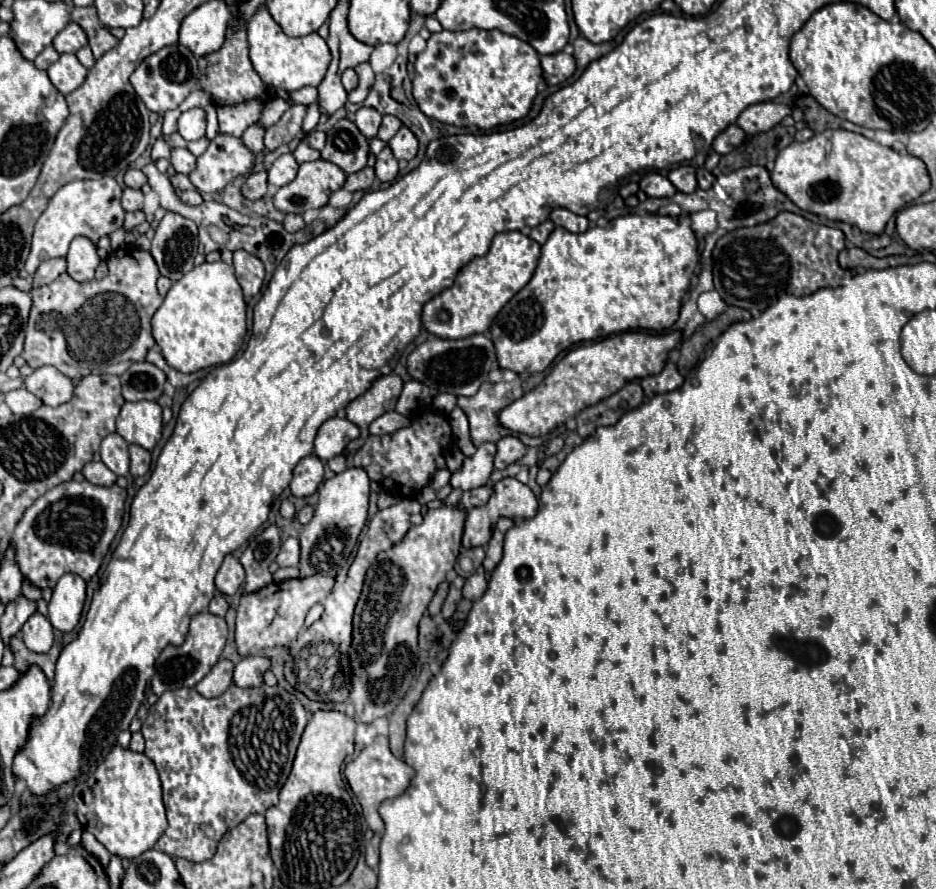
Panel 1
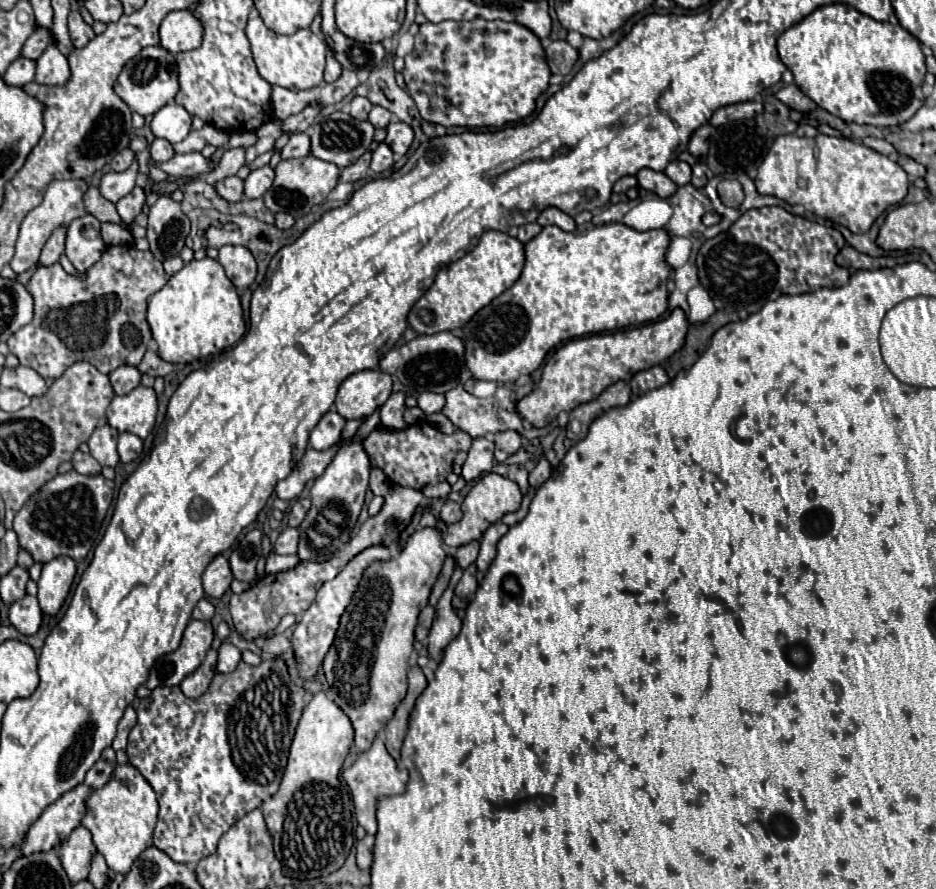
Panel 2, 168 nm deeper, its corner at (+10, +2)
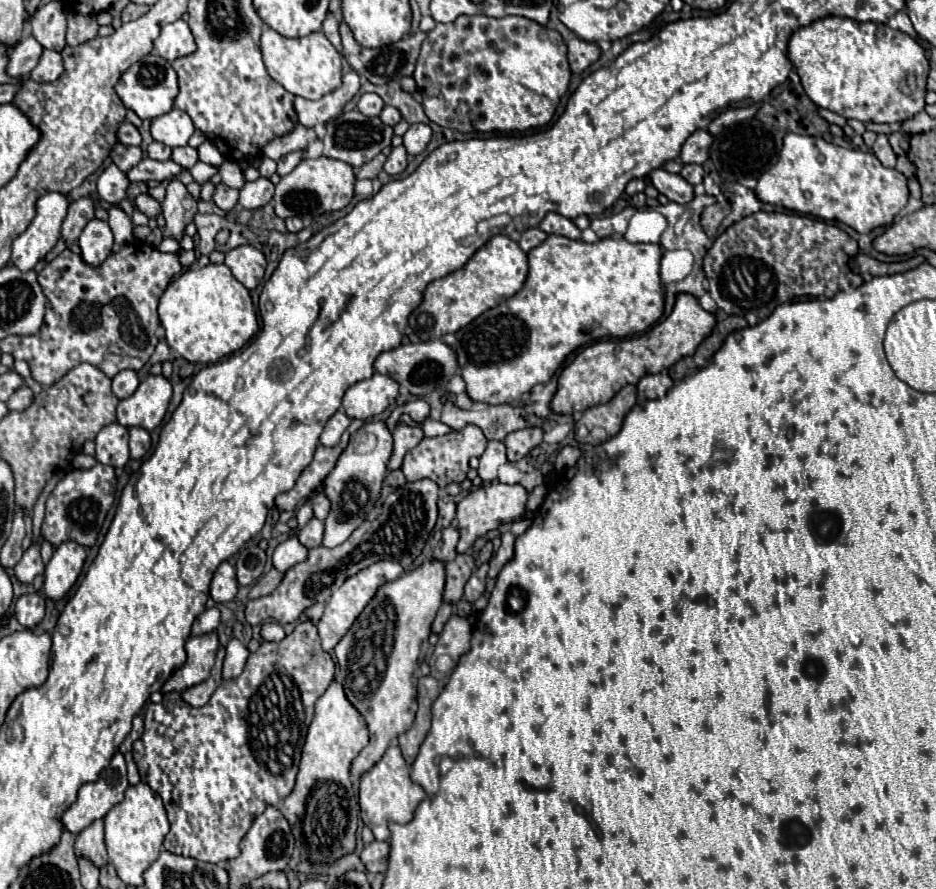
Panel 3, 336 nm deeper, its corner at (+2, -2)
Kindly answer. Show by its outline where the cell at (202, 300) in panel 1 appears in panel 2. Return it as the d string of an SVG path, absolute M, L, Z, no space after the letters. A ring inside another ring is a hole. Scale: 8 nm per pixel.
M213 258L203 260L191 260L183 266L177 274L169 278L169 282L151 296L149 308L147 308L147 324L153 332L155 342L159 344L159 356L165 362L175 364L187 364L195 358L205 358L209 354L215 354L227 346L233 346L243 334L245 334L245 322L243 322L243 310L237 296L237 290L233 282L225 276L223 266Z

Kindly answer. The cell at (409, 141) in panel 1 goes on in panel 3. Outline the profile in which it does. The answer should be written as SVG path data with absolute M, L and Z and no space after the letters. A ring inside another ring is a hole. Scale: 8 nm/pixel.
M411 124L403 136L403 144L409 154L421 154L431 140L431 128L427 124Z

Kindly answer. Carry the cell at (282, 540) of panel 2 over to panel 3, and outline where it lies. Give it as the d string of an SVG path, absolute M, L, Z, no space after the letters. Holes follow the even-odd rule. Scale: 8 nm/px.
M311 518L311 522L299 532L299 540L301 540L301 544L307 546L307 548L317 548L317 546L321 546L323 532L325 532L323 520Z

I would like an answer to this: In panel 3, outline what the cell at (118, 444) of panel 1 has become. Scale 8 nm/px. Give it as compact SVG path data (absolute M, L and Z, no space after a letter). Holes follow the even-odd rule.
M113 422L101 428L101 432L95 438L95 458L101 464L113 466L113 468L123 468L129 460L129 432L125 426Z

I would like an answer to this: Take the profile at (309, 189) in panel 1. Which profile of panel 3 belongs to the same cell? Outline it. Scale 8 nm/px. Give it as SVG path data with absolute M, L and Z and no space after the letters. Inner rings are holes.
M303 158L297 168L289 174L289 176L283 176L281 182L277 184L275 188L275 214L279 218L289 218L289 216L299 216L299 218L315 218L315 216L321 216L321 214L327 214L327 212L335 212L335 210L341 210L345 208L351 200L353 200L353 188L355 188L355 172L353 172L353 166L349 166L347 162L341 162L341 160L333 160L333 158Z

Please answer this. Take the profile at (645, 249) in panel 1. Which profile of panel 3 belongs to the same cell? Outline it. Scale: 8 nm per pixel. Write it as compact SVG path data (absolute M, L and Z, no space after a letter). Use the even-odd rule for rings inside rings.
M547 236L547 240L543 244L539 244L537 248L527 252L527 262L529 262L529 274L527 280L523 284L523 290L519 290L515 296L507 298L505 302L497 304L495 308L483 312L479 318L475 318L471 324L467 324L465 328L461 328L455 338L455 354L457 354L457 362L459 362L459 374L467 384L467 396L473 402L485 402L491 406L497 404L509 404L513 400L517 400L521 394L529 392L533 386L537 384L547 384L553 374L561 368L561 364L571 356L571 352L579 350L579 346L585 346L593 340L599 338L629 338L635 334L645 332L649 326L653 326L661 314L663 314L663 292L661 292L661 278L659 278L659 260L661 260L661 246L659 244L631 244L623 238L603 238L595 244L585 244L583 240L569 240L565 236Z

